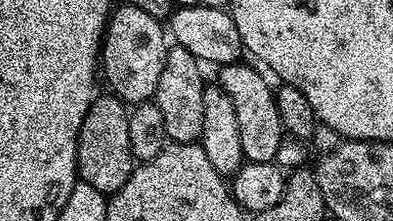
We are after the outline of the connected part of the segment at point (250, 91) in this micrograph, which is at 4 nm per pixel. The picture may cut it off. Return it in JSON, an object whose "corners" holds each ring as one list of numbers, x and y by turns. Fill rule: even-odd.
{"corners":[[246,61,219,66,216,71,216,83,232,99,232,106,236,109,236,121,240,121,240,145,244,149,245,162,272,163,279,158,277,155,282,147,284,132,274,91,266,84,265,77,257,71,259,68,254,67,249,67]]}

